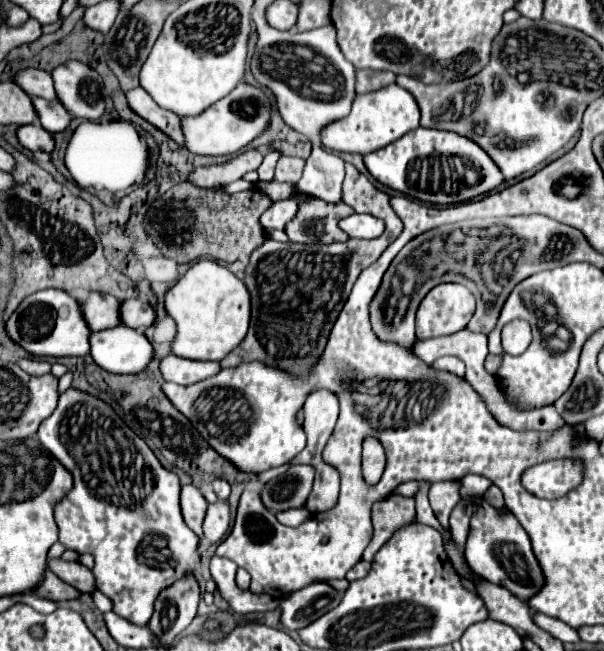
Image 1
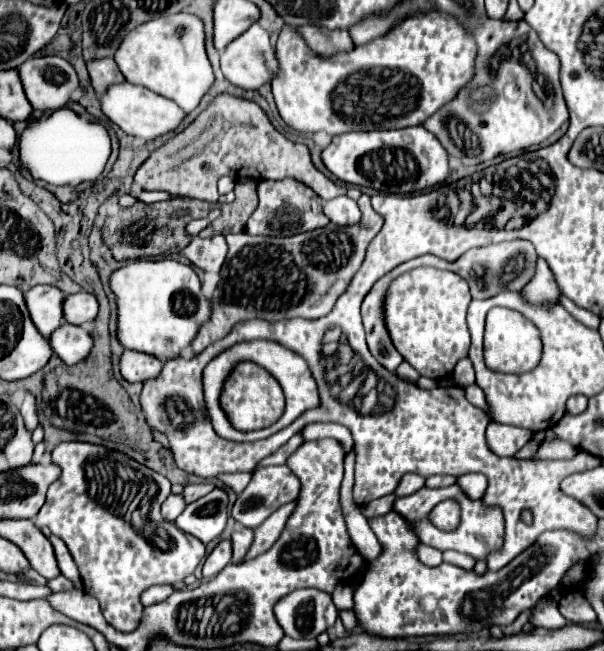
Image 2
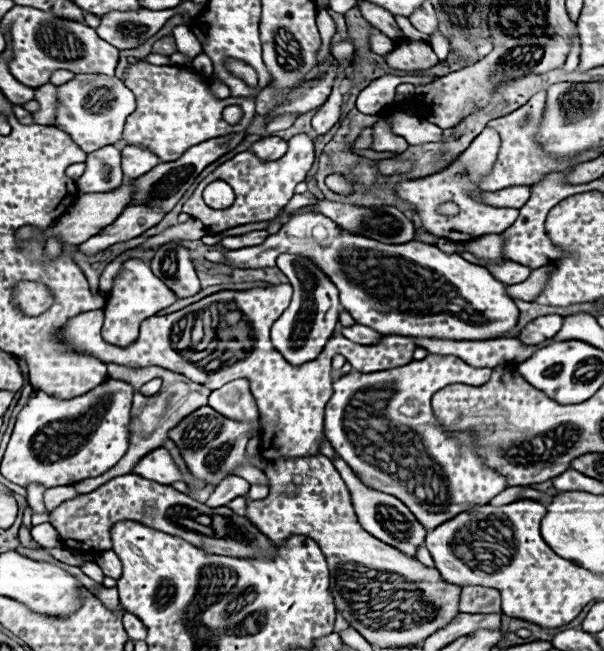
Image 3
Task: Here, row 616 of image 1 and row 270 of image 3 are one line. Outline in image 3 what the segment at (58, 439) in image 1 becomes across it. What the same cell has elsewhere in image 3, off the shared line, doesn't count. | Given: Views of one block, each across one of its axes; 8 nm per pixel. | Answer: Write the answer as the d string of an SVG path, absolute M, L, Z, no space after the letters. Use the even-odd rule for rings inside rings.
M128 260L124 262L122 272L114 278L112 292L108 294L108 302L104 308L104 326L102 336L106 342L112 342L116 346L130 346L138 340L138 326L148 316L154 316L156 312L168 308L176 302L176 296L172 290L168 290L150 270L148 264L140 260Z

